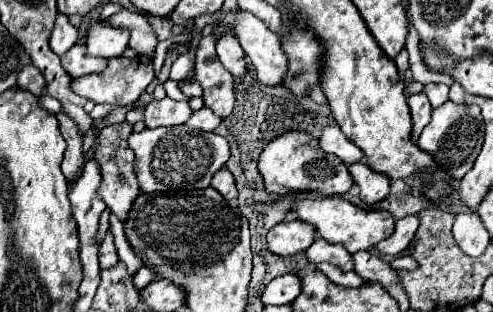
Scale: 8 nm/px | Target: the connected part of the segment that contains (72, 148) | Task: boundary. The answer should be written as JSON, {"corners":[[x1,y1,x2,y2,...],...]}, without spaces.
{"corners":[[66,112,58,114,58,122,60,122,60,132,68,144,64,160,62,160,62,174,66,176,70,184,74,184,76,176,80,174,84,166,84,152,82,152,84,136,78,134,78,126,74,126,74,120]]}

